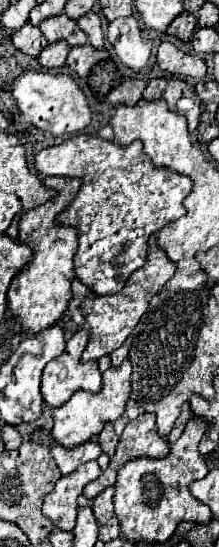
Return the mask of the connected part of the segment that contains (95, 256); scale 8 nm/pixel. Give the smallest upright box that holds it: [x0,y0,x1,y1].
[35,134,193,296]

